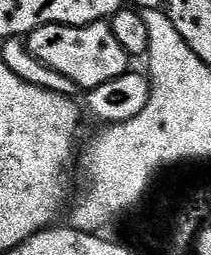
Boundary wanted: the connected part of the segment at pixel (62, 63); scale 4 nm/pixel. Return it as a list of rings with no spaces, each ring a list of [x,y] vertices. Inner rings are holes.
[[[108,22],[88,23],[86,27],[43,25],[27,37],[29,51],[45,67],[57,75],[70,79],[77,87],[92,89],[107,85],[119,77],[130,74],[131,56],[109,27]]]

